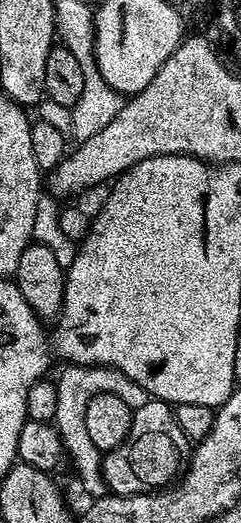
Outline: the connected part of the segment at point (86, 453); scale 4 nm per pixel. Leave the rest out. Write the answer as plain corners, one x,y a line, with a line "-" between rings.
66,363
61,368
62,374
56,377
59,406
75,405
75,410
78,411
75,413
59,411
54,416
52,424
62,437
69,464
71,466
74,464
74,469
78,472
78,481
82,484
83,491
87,493
87,498
105,497
108,490
102,474
104,453
103,450
96,447
96,443
92,443
92,439
88,435
88,427
84,427
84,415
81,410
85,409
86,404
96,395
116,395
116,399
128,403
128,407
133,411
144,407
144,403
151,401
151,395
148,391
144,391
144,387
140,387
140,383
132,383
132,379
128,379
128,375
124,375
120,370
107,365
72,365

